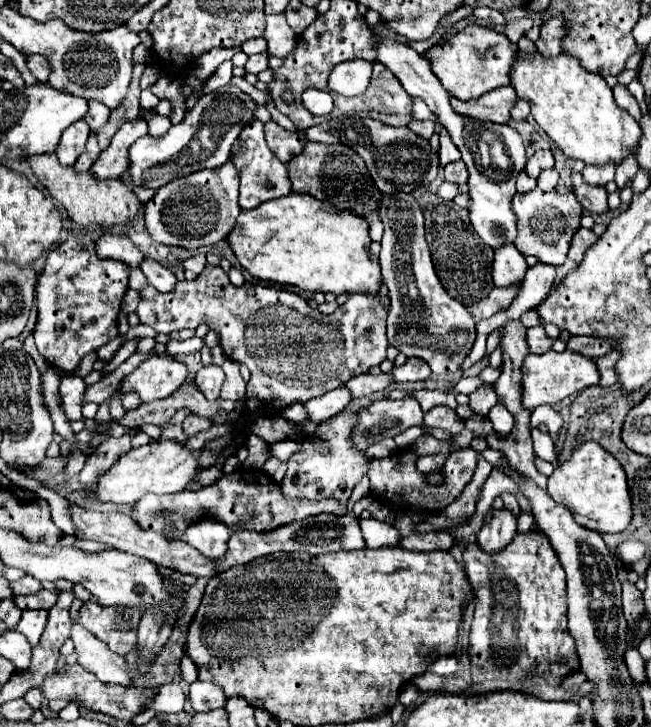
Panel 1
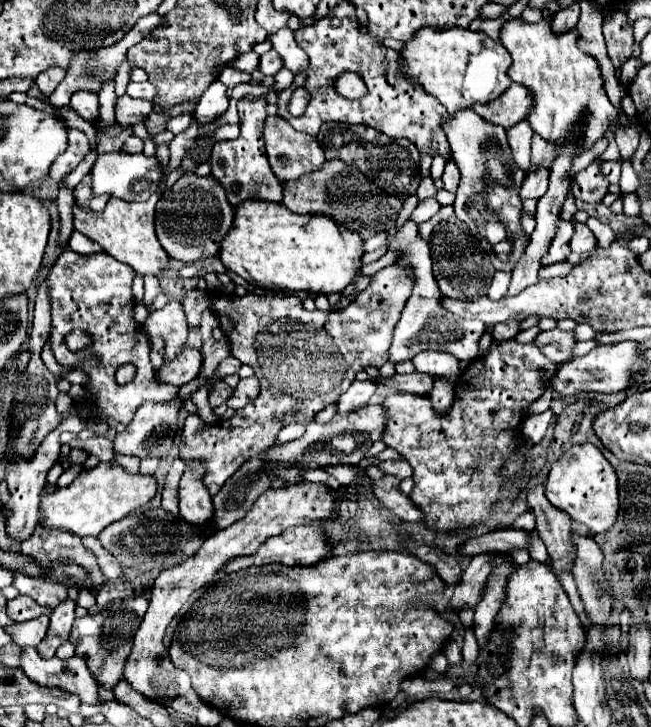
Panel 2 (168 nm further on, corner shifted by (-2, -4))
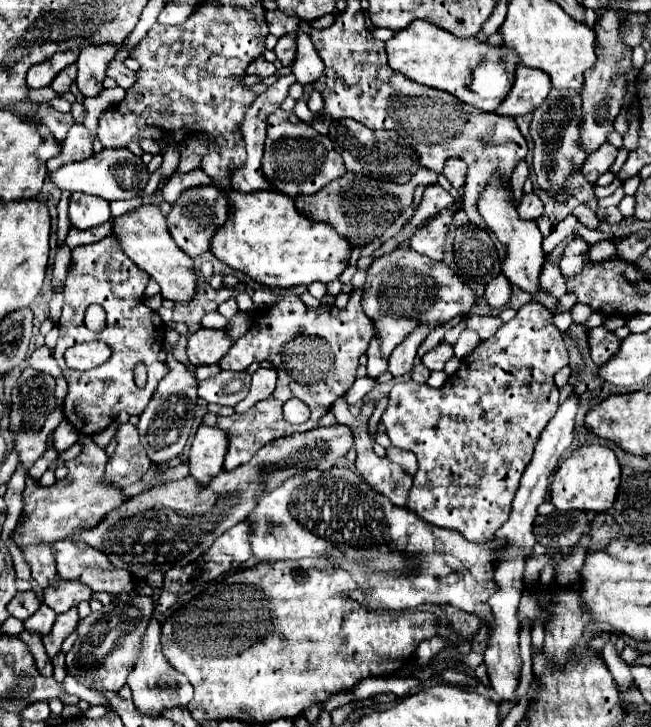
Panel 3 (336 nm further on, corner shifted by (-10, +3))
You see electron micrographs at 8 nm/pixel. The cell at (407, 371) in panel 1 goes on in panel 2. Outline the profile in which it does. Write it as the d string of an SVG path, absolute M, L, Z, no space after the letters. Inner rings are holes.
M421 351L417 357L413 357L413 365L417 371L427 375L459 375L459 359L455 359L447 351Z

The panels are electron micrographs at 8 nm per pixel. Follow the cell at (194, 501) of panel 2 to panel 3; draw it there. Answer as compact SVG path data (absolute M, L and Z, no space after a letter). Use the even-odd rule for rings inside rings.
M199 426L189 450L189 476L193 476L201 488L207 486L223 470L225 454L225 432L219 428Z

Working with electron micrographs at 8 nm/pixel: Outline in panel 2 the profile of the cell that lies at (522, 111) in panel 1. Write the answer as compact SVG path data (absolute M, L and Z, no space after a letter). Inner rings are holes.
M521 121L517 125L513 125L511 129L505 131L507 133L507 141L509 141L509 147L511 147L511 153L515 157L515 165L523 171L529 169L531 161L529 161L529 155L531 155L531 137L533 137L533 131L529 127L527 121Z

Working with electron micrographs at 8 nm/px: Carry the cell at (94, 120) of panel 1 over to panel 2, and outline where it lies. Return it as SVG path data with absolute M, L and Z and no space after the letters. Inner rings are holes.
M75 91L75 95L71 97L71 107L85 121L91 123L99 115L99 97L97 97L97 91Z

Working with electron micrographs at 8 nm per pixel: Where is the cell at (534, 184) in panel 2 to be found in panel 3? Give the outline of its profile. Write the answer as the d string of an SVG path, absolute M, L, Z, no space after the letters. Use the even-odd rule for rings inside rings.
M535 192L523 194L517 212L519 212L519 216L525 218L525 220L537 220L537 218L543 214L543 202L541 202L541 198L539 198Z

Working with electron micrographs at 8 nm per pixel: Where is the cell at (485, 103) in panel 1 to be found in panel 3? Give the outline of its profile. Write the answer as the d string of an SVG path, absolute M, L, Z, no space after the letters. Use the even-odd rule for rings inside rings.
M519 66L517 82L513 84L511 92L507 94L507 98L503 100L503 104L499 104L495 112L501 116L511 116L511 118L535 112L535 108L539 108L539 104L547 98L549 90L551 90L551 80L549 76L545 76L545 72Z

